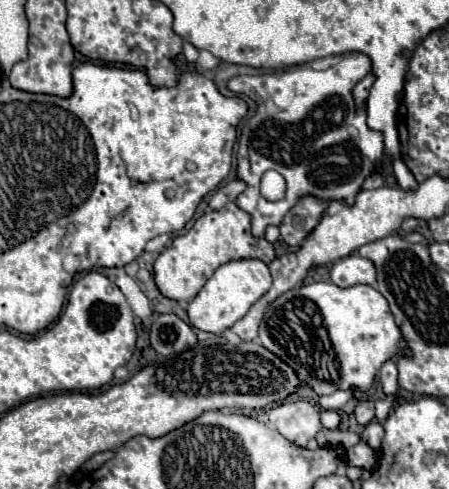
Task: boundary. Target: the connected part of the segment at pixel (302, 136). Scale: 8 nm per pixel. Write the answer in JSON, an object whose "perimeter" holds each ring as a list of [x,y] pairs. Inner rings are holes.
{"perimeter":[[[348,53],[336,67],[324,71],[304,65],[284,73],[238,75],[230,79],[230,91],[246,93],[258,103],[256,115],[246,121],[242,129],[242,135],[248,137],[248,145],[238,151],[238,177],[248,183],[248,189],[236,199],[236,205],[252,215],[252,233],[256,237],[264,237],[268,225],[280,225],[288,209],[304,195],[314,195],[322,201],[346,201],[352,205],[364,179],[380,167],[384,137],[380,131],[366,125],[364,107],[358,109],[352,99],[354,85],[362,81],[370,69],[372,61],[368,55]],[[268,169],[276,169],[288,183],[282,201],[270,203],[262,197],[258,199],[256,185],[260,175]]]}

